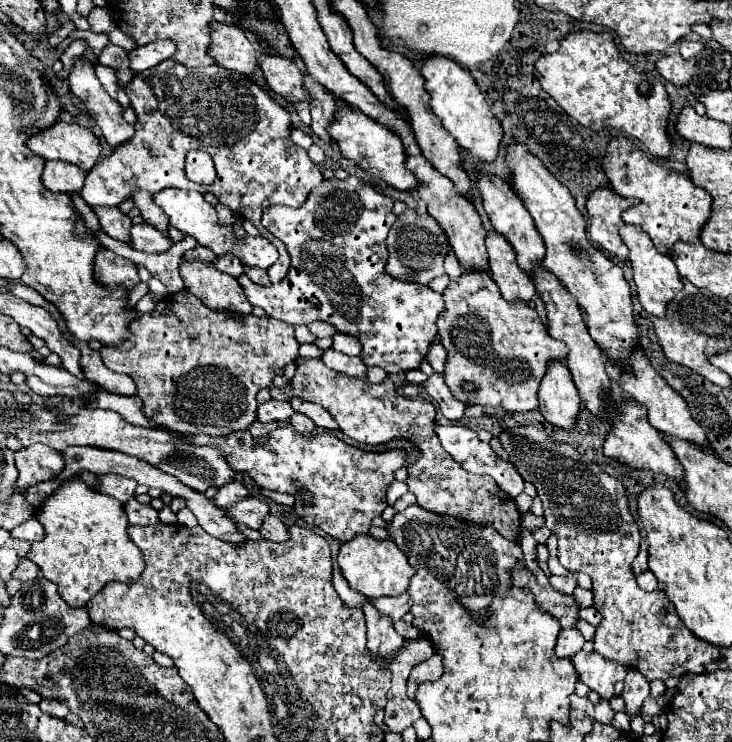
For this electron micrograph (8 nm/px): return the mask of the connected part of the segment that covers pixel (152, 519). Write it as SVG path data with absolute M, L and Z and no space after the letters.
M129 499L129 503L125 503L125 513L127 513L131 525L155 525L155 523L159 523L157 511L151 505L137 503L137 499Z

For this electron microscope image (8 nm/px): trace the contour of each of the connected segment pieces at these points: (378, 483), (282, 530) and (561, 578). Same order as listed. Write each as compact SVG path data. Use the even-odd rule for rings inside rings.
M293 427L273 431L265 447L253 447L249 431L237 431L225 439L209 439L207 435L187 439L193 439L193 443L221 443L229 455L229 465L237 473L247 473L263 489L295 495L295 517L341 543L351 541L357 533L369 531L371 521L387 507L385 491L393 481L393 471L407 467L403 451L363 451L343 443L333 433L301 435Z
M275 515L265 519L265 527L261 527L261 535L269 541L287 541L289 539L289 529L283 525L283 521Z
M567 573L567 575L549 575L549 583L565 593L573 593L573 589L577 587L577 575L575 573Z

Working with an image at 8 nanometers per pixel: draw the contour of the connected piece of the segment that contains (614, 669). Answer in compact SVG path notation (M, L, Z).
M579 651L571 657L571 661L579 669L579 681L597 692L601 698L613 697L615 683L625 679L627 675L627 669L621 663L603 659L595 651L593 653Z

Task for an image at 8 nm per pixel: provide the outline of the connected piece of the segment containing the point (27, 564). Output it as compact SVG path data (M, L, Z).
M21 559L21 563L13 571L13 577L19 581L31 581L31 579L37 579L37 575L39 575L39 567L29 559Z

